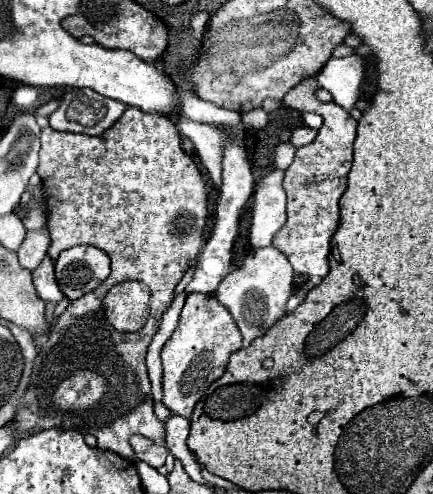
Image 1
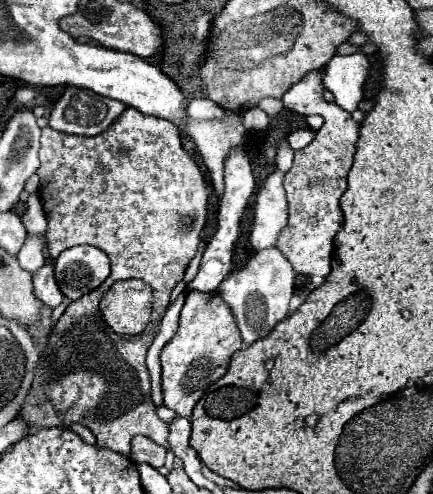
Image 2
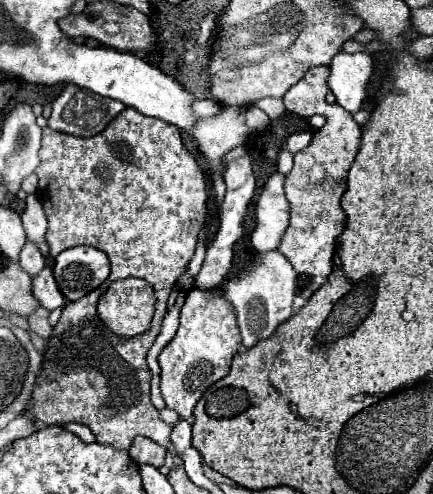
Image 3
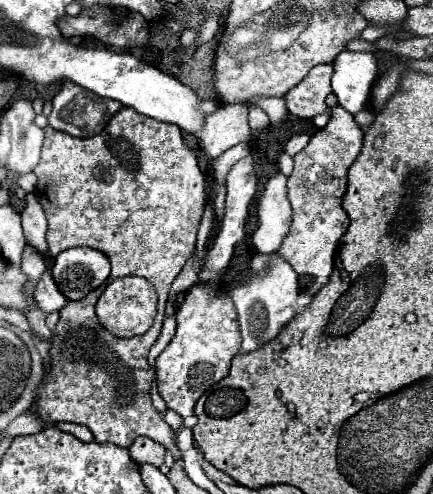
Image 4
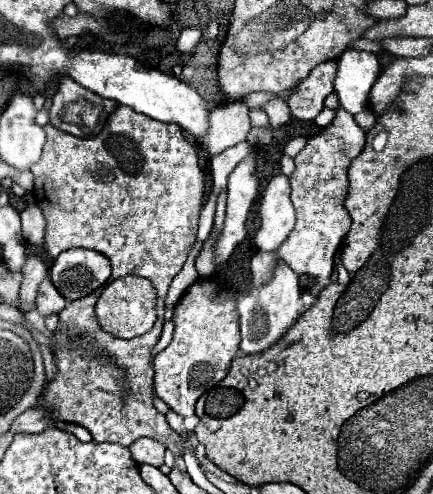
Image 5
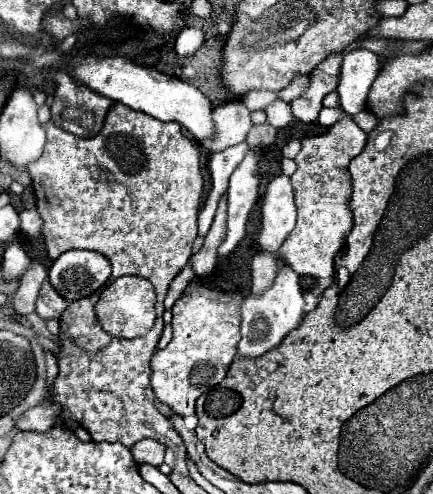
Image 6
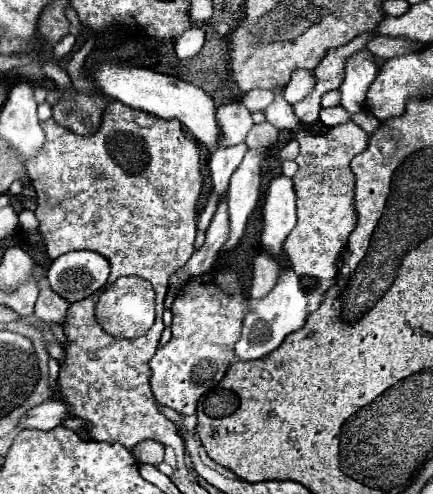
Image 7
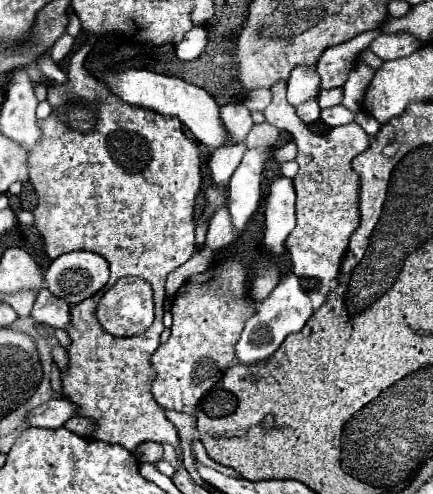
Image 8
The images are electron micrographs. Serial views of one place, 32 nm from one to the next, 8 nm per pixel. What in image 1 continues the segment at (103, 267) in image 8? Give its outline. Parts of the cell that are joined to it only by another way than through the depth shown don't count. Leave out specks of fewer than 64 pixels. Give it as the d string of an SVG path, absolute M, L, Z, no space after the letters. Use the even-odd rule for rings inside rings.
M74 246L56 260L56 280L60 290L76 300L94 290L110 274L110 258L94 246Z

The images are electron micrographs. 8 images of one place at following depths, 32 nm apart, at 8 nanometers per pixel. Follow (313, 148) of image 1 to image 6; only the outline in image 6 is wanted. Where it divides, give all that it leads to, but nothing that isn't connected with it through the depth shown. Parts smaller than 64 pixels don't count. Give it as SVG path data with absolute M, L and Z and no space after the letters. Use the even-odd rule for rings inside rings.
M344 114L334 126L330 126L322 136L302 138L302 150L294 158L296 172L292 174L294 204L298 210L298 222L294 232L284 240L278 254L286 264L298 272L314 278L334 276L334 256L342 250L348 232L352 230L352 212L348 208L348 196L352 192L352 178L348 164L354 156L364 150L366 132Z

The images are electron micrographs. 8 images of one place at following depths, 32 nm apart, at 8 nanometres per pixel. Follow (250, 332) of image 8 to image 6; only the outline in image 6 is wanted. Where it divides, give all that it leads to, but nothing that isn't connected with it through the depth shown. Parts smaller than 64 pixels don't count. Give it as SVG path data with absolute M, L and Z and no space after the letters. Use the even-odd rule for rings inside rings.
M280 266L274 284L262 294L248 294L240 302L242 312L242 340L238 344L238 354L244 358L256 358L272 350L282 342L282 338L294 330L304 318L304 298L298 284L298 274L290 266Z

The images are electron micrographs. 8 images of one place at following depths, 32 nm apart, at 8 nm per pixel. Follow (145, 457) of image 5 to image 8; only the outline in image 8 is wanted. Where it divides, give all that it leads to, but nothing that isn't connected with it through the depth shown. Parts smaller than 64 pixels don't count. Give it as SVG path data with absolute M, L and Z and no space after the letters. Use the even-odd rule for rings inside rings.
M147 441L138 444L138 448L134 450L134 454L138 456L140 462L160 462L162 460L162 445L158 442Z

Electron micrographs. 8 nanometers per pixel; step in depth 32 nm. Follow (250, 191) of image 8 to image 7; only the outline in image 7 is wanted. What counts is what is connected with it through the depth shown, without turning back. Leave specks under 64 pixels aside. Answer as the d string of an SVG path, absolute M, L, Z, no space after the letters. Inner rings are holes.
M248 150L242 164L234 170L228 188L228 214L230 214L230 238L222 246L222 252L230 252L244 236L248 216L254 212L260 200L260 162L262 150Z

